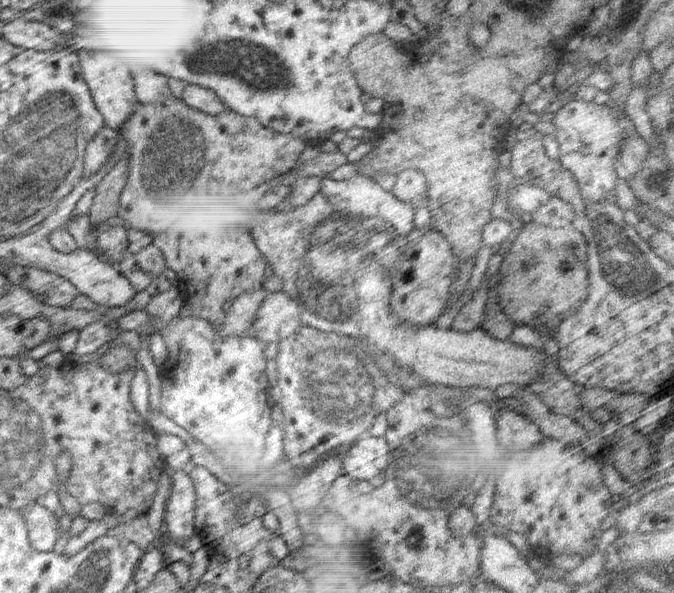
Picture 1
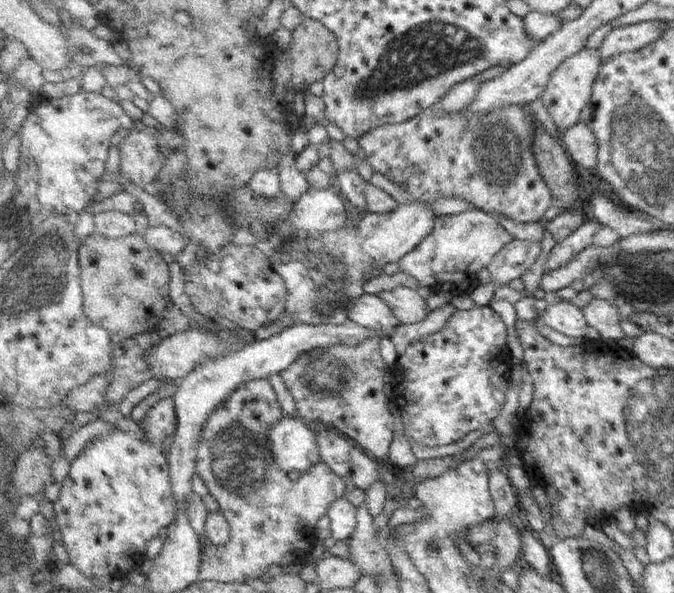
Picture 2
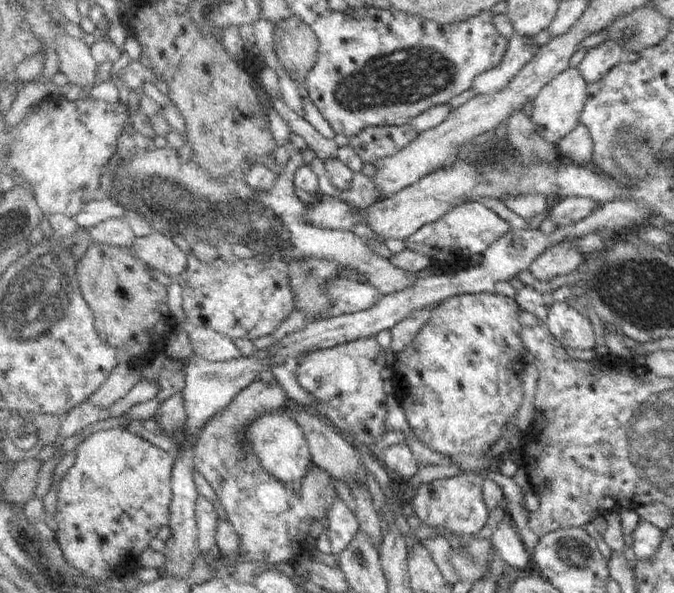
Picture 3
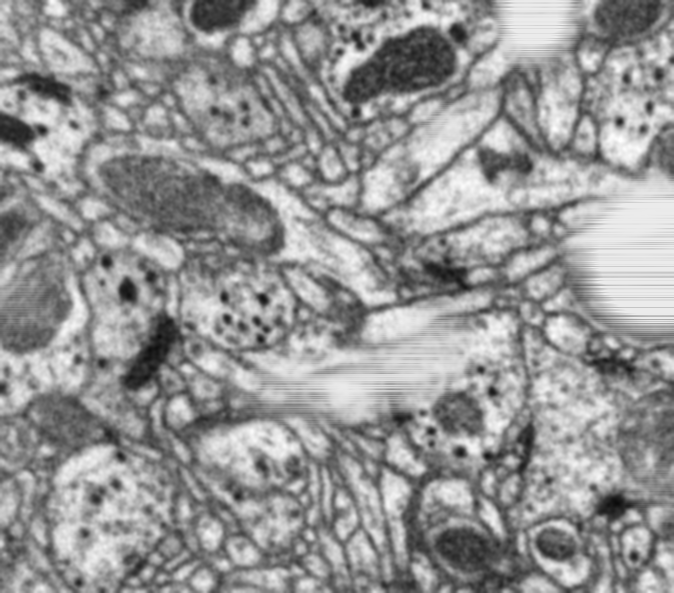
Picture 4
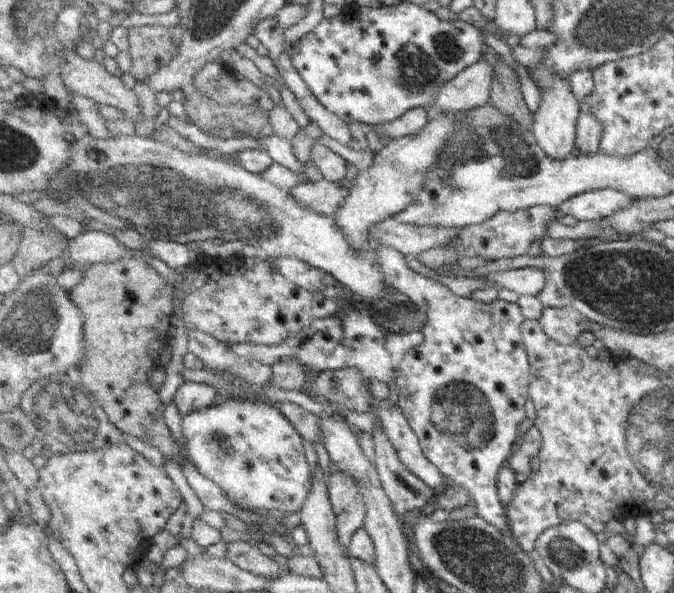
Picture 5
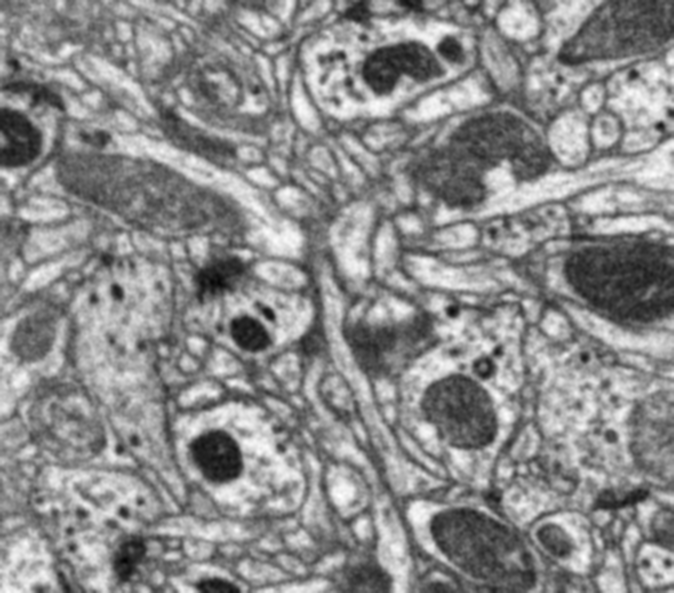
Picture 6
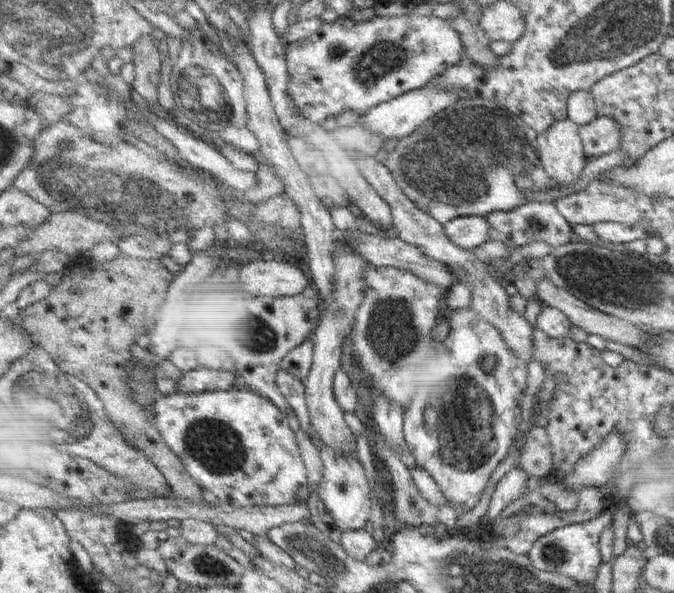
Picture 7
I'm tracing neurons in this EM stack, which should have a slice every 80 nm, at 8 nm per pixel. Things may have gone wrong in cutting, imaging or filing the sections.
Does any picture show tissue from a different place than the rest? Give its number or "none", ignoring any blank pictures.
none

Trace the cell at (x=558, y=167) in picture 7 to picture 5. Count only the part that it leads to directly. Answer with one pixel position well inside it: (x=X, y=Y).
(x=555, y=123)

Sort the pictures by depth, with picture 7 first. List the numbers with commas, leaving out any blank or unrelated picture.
7, 6, 5, 4, 3, 2, 1

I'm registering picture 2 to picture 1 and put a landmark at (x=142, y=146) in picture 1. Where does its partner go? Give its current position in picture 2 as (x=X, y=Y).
(x=535, y=139)

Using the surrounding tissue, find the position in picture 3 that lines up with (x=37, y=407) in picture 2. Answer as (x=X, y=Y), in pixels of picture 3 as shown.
(x=51, y=413)

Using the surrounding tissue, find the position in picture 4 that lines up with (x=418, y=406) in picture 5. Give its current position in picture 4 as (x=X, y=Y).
(x=413, y=409)

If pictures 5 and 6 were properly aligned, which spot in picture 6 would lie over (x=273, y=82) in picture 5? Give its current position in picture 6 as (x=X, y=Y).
(x=278, y=83)

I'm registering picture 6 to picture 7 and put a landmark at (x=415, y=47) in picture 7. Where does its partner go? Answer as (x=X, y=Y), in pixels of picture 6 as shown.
(x=424, y=52)

